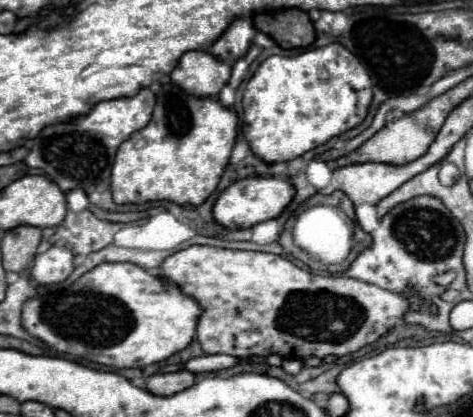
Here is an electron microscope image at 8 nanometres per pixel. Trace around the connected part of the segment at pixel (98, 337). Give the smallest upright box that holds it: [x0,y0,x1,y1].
[22,263,202,369]

